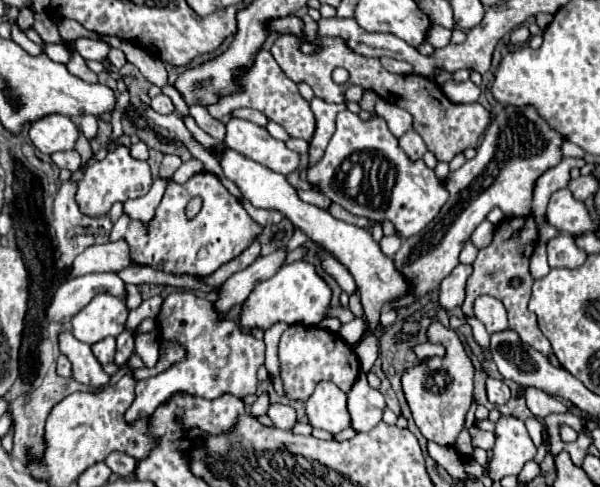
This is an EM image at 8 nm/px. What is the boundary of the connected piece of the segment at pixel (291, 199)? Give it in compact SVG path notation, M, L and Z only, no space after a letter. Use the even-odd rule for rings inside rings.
M226 149L220 157L220 165L224 169L224 175L238 185L238 189L242 191L242 195L254 205L254 207L262 207L262 209L276 209L282 215L286 215L292 225L300 231L304 231L312 241L320 243L326 251L330 251L356 279L356 285L360 287L362 293L362 307L366 313L366 321L368 321L368 329L364 335L374 335L376 329L380 329L380 311L382 307L394 299L396 295L404 295L410 291L410 285L404 281L404 277L396 271L394 261L390 257L386 257L380 251L380 245L372 239L370 231L356 227L356 225L348 225L342 223L338 219L334 219L328 211L316 207L316 205L308 205L304 203L298 195L296 189L286 181L284 175L254 163L250 159L246 159L244 155Z

